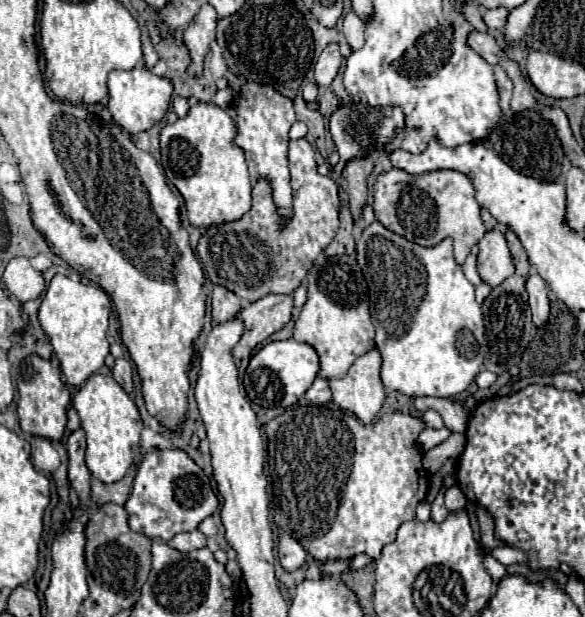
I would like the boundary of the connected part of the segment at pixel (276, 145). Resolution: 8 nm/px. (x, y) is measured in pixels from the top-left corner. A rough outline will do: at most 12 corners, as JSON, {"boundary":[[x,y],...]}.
{"boundary":[[265,84],[237,98],[237,146],[251,180],[267,178],[291,212],[293,102]]}

